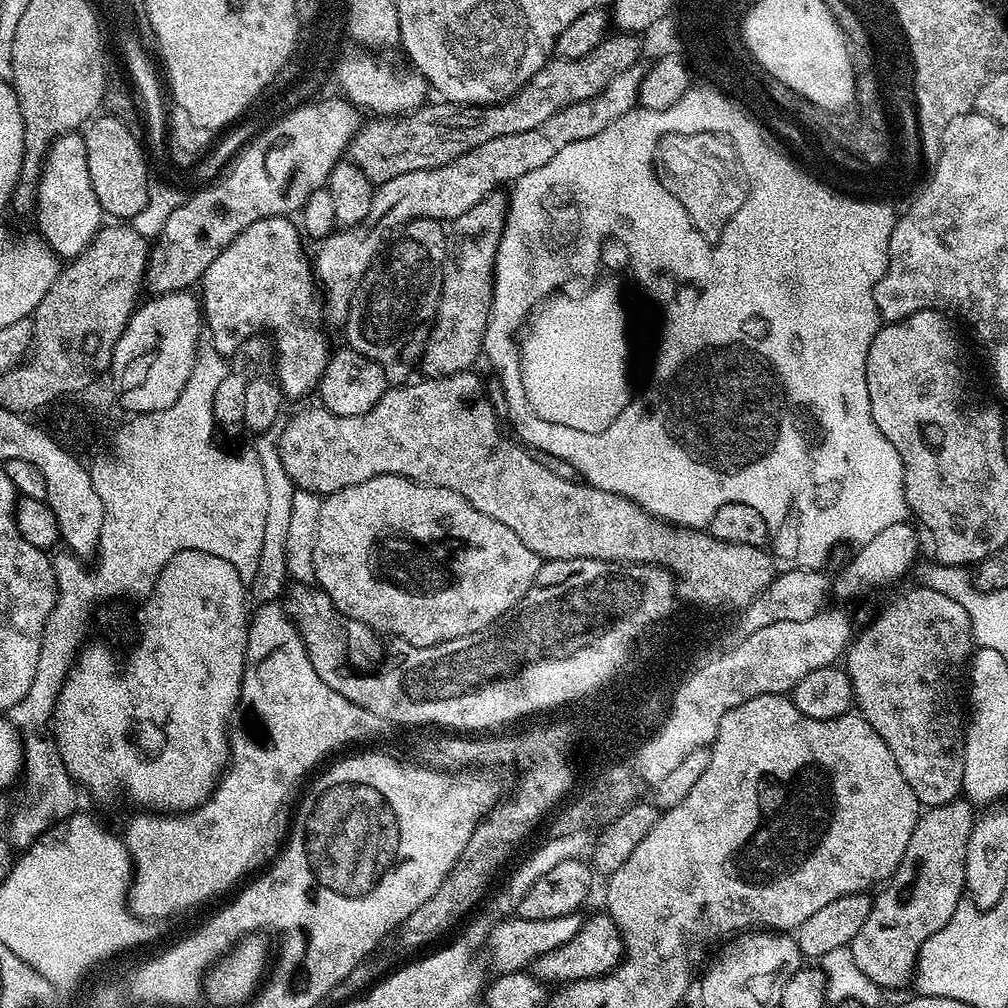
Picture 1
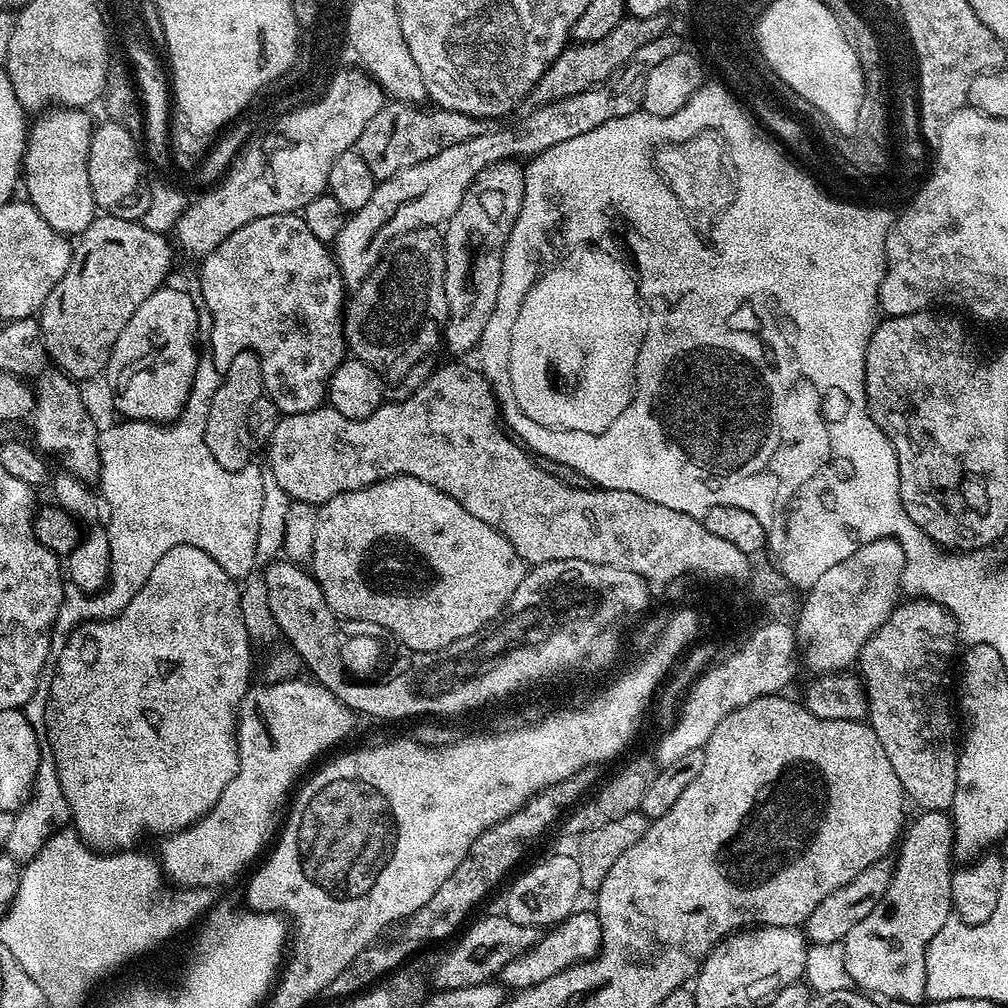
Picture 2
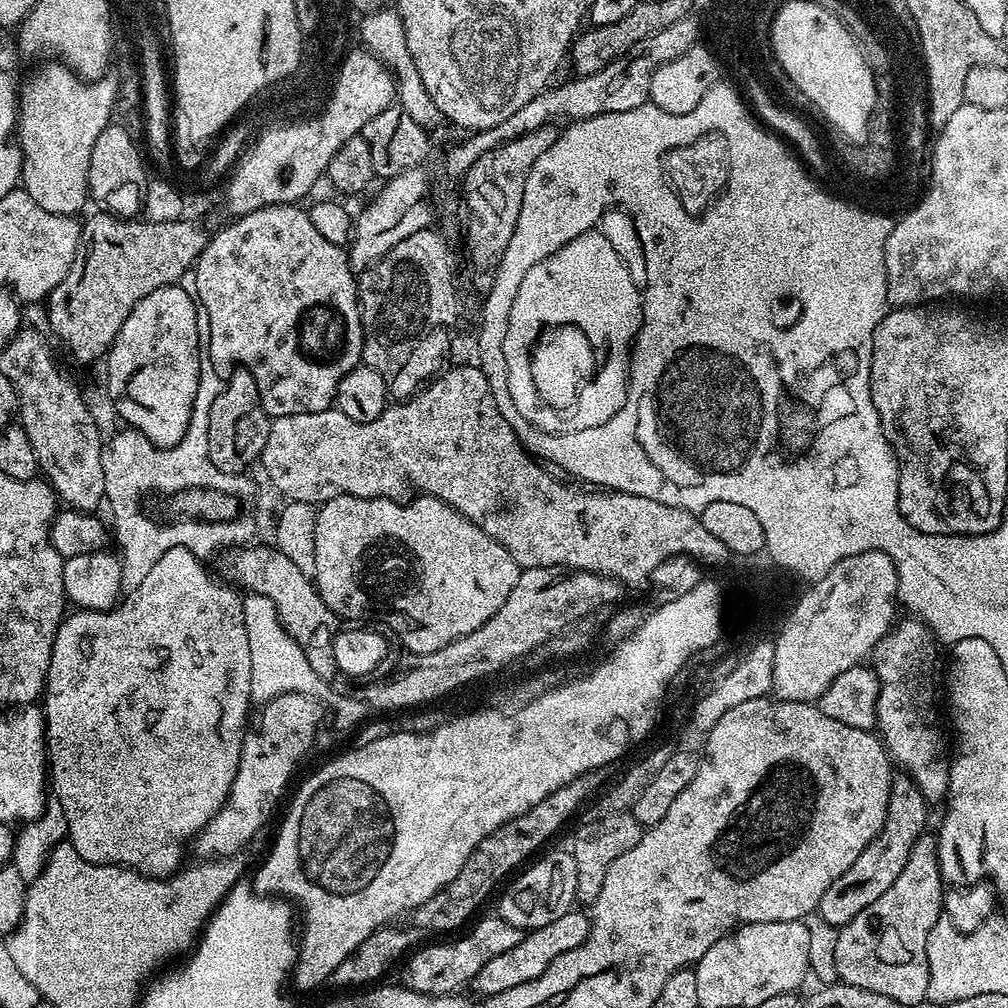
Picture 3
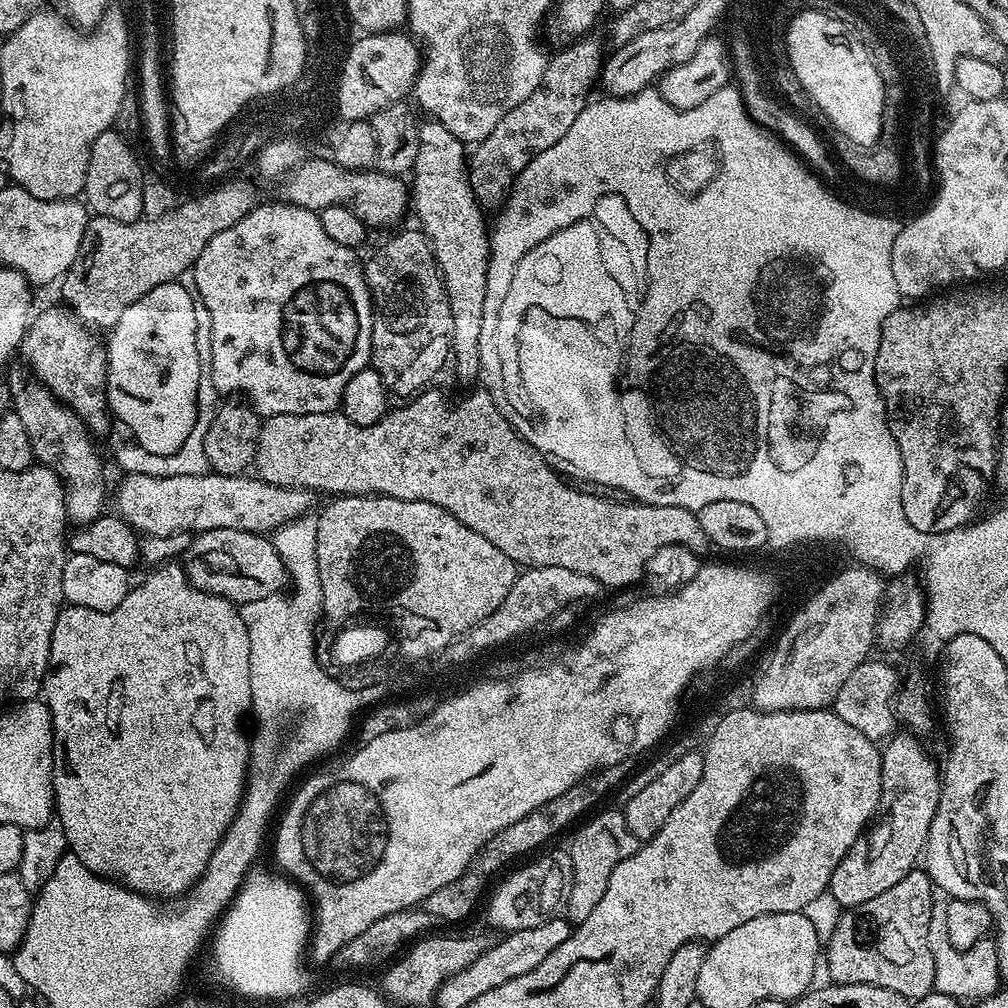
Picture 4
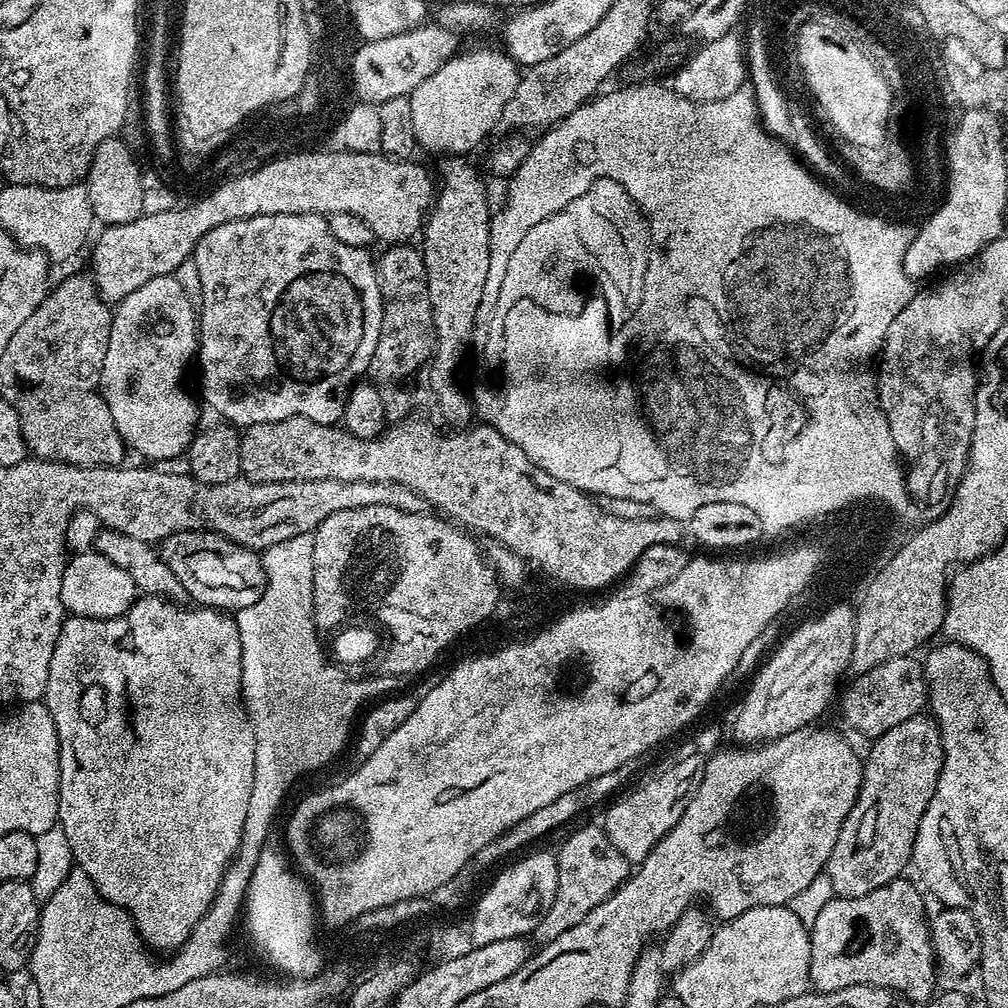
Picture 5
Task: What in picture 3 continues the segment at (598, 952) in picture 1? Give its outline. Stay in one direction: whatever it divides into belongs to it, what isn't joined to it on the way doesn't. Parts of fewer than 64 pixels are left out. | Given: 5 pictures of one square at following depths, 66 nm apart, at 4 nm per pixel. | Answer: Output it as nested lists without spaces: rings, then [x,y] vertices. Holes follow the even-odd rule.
[[[569,910],[566,914],[562,914],[562,918],[554,918],[550,926],[531,929],[527,934],[521,935],[518,946],[498,954],[498,958],[490,958],[490,962],[486,962],[482,970],[478,970],[470,985],[471,991],[476,991],[477,997],[483,998],[502,994],[502,990],[511,990],[514,986],[522,986],[522,982],[538,978],[538,974],[542,974],[542,970],[546,970],[546,966],[550,966],[554,958],[582,946],[582,942],[586,942],[588,937],[589,927],[590,920],[587,915],[583,916],[576,910]]]

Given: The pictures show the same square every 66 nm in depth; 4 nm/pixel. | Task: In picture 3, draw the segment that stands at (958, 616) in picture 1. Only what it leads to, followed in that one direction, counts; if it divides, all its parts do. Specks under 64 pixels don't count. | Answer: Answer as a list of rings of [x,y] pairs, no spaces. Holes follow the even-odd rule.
[[[901,619],[876,643],[870,657],[870,667],[880,683],[876,728],[889,757],[904,767],[901,768],[903,775],[916,783],[924,799],[943,801],[950,782],[950,744],[944,741],[940,712],[936,709],[938,641],[923,620],[907,619]]]

